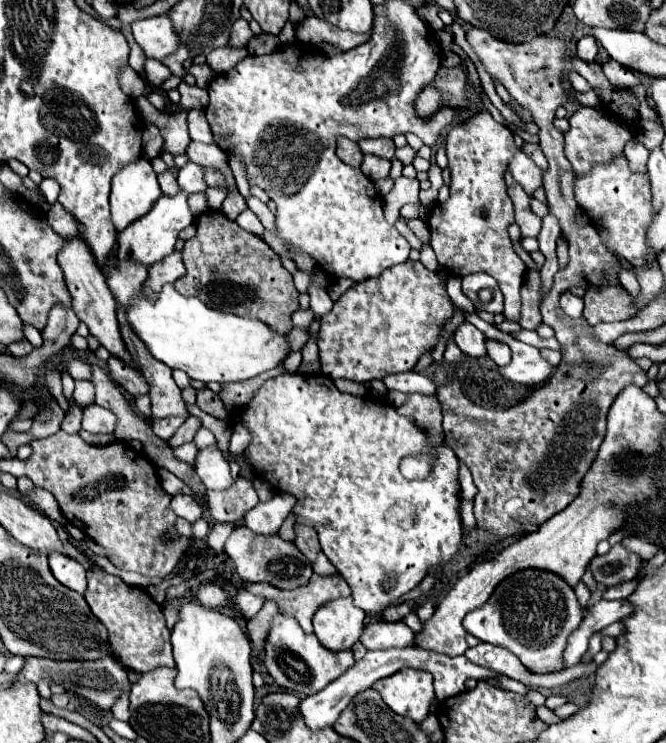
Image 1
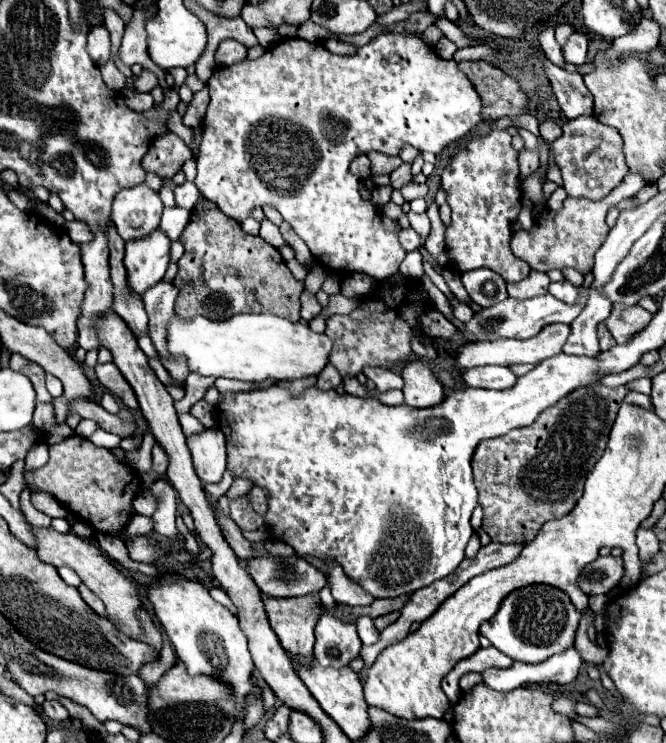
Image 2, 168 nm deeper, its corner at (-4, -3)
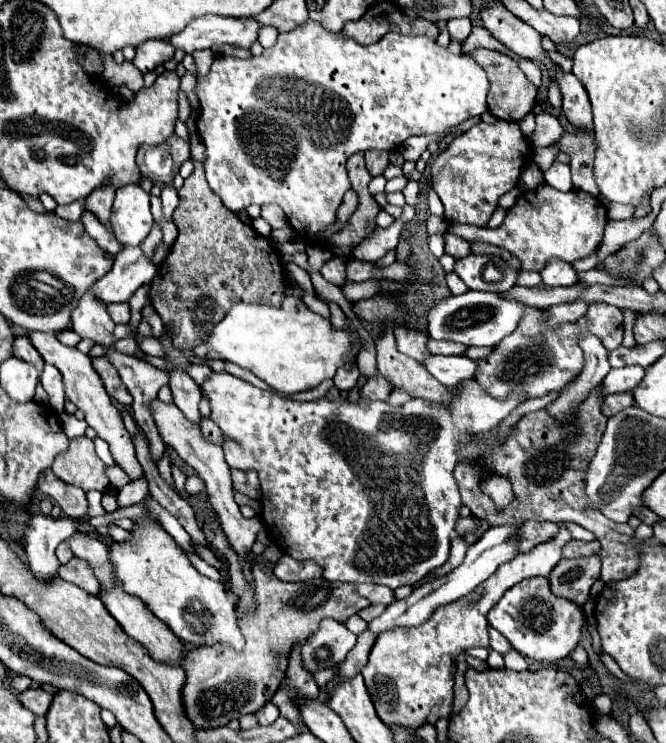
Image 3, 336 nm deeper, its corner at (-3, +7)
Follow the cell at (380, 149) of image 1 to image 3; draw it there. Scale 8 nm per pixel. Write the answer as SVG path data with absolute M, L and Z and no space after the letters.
M367 150L365 160L367 160L367 170L373 176L379 176L389 166L389 152L387 150Z

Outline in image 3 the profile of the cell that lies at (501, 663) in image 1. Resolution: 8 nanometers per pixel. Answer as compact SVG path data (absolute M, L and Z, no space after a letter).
M509 650L507 654L503 654L503 660L505 660L505 668L509 668L509 670L527 670L529 668L527 660L515 650Z

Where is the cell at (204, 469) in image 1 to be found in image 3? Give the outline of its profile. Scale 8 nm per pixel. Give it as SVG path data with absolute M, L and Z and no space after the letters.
M155 400L151 404L151 410L153 410L153 418L155 418L155 424L159 428L163 442L167 446L171 446L181 456L181 460L185 460L205 480L208 503L215 510L231 548L241 558L245 558L247 550L251 550L251 546L257 538L257 532L263 530L263 522L261 522L261 518L257 518L257 522L251 522L251 520L243 518L243 514L239 512L239 506L234 500L233 486L231 486L231 468L227 466L227 462L223 458L223 448L219 444L211 442L209 438L205 438L201 432L201 426L187 422L187 418L183 418L183 412L175 404L163 404L161 400Z

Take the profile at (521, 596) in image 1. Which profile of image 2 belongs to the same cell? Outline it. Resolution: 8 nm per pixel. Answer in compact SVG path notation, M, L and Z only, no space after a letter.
M536 584L508 594L496 616L480 626L480 634L512 660L524 664L540 664L538 660L548 660L550 656L574 646L578 622L580 612L562 590Z

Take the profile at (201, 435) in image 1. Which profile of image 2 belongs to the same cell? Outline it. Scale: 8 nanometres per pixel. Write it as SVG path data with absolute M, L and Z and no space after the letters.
M178 414L178 420L182 424L182 430L186 436L192 436L192 434L200 434L204 432L204 426L192 416L192 414Z

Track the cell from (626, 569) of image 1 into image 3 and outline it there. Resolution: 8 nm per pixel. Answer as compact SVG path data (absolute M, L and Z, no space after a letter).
M599 554L561 560L555 570L551 572L551 590L557 596L569 598L577 604L589 600L589 588L601 574L601 558Z

